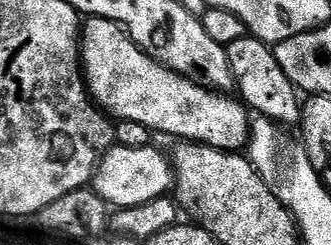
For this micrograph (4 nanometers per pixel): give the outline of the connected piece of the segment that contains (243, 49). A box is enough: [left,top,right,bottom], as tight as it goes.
[226,35,303,125]

